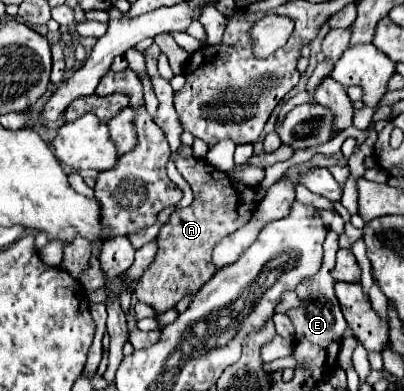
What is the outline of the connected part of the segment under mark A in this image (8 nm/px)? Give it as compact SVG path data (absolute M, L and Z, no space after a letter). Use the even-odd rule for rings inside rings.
M142 40L136 50L144 56L146 72L148 72L148 78L152 82L154 94L158 98L158 112L156 112L156 116L152 120L156 120L156 124L164 130L164 134L168 138L168 144L172 148L172 160L176 164L176 168L186 168L184 178L186 178L186 182L190 184L190 188L194 192L194 202L184 210L172 212L168 222L160 228L156 258L146 268L146 272L142 274L142 278L138 280L138 284L134 288L134 294L136 294L136 298L140 302L152 304L156 308L156 312L162 314L162 312L174 308L184 296L194 296L212 278L212 274L216 272L216 266L212 266L212 250L214 250L214 246L224 236L232 234L234 230L238 230L242 224L246 224L252 218L252 214L258 208L258 204L262 202L266 190L260 188L260 184L246 186L244 182L240 182L234 176L234 170L230 170L230 176L228 176L224 172L210 170L214 166L210 166L206 160L184 158L184 156L178 154L180 152L180 134L184 130L182 130L182 124L178 120L176 110L172 108L172 92L174 90L168 84L168 80L164 80L158 74L156 58L146 56L146 48L150 44L152 42ZM242 204L248 204L248 214L238 214Z

